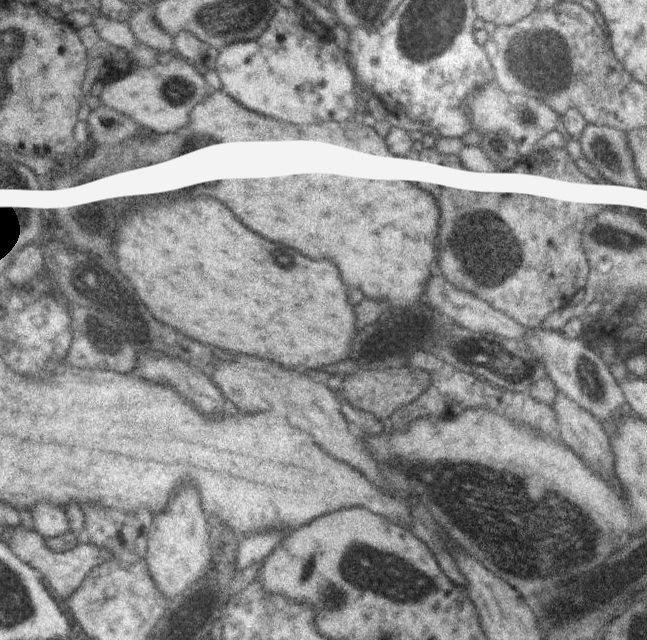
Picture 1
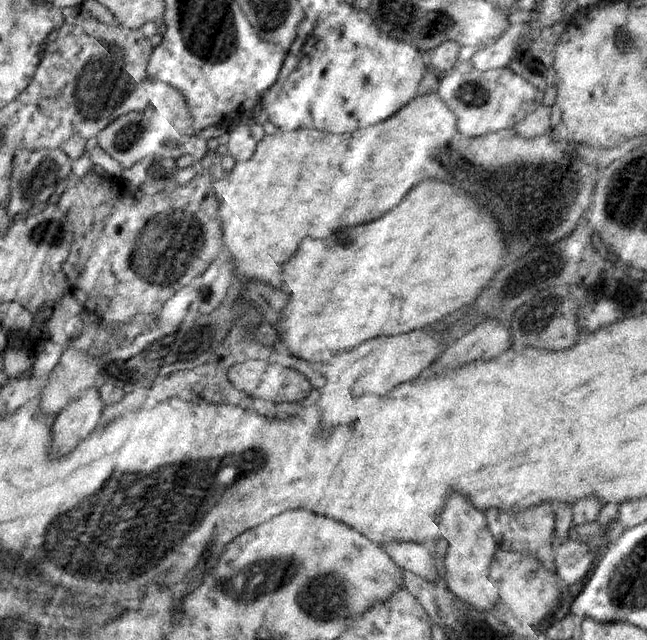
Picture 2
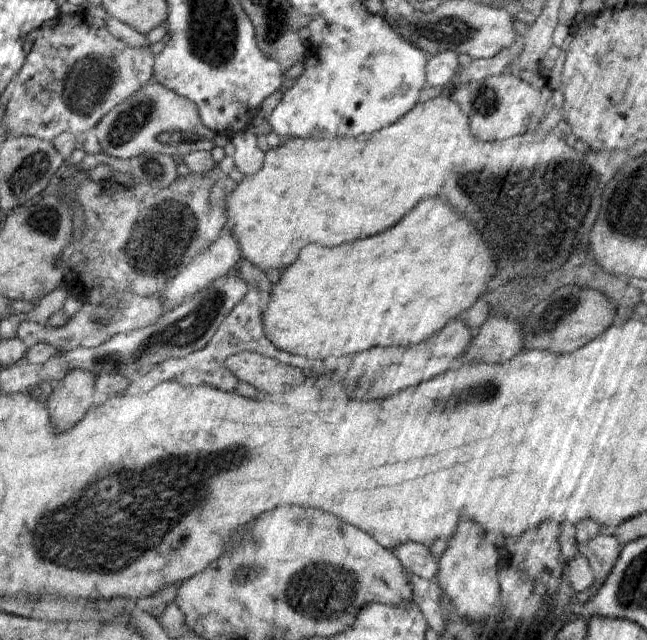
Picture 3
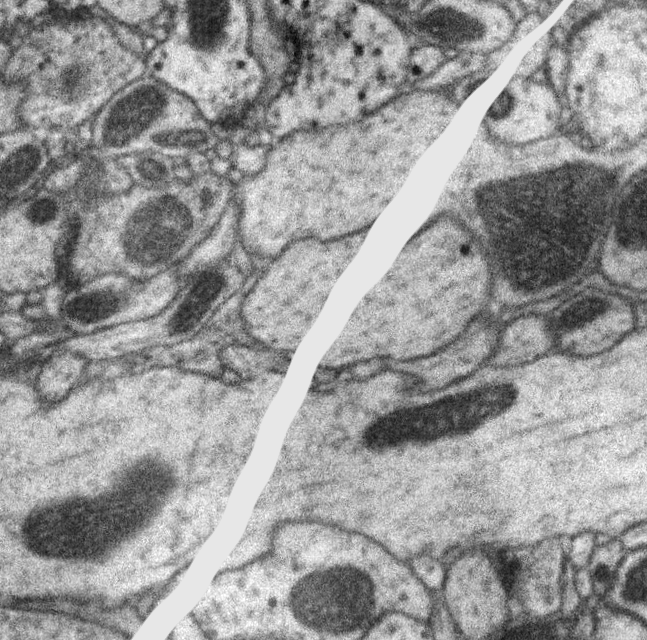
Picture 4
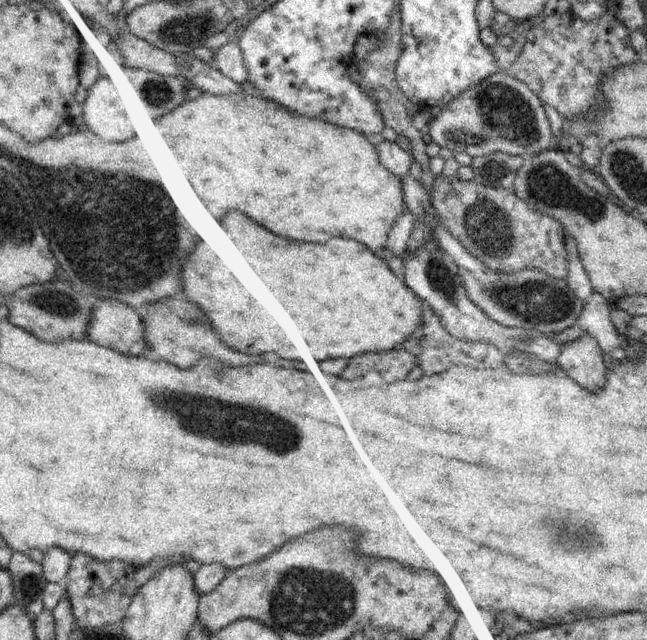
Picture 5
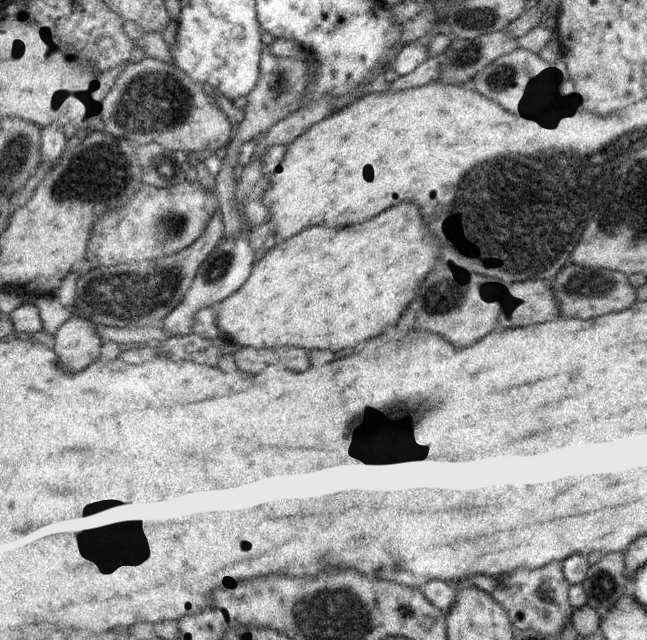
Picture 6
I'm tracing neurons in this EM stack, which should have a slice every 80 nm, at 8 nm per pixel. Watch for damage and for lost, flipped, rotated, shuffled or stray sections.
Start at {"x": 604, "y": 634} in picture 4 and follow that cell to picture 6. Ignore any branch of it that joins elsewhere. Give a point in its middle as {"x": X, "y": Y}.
{"x": 633, "y": 635}

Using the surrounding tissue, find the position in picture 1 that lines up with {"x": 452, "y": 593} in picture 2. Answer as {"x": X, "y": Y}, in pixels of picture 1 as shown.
{"x": 200, "y": 593}

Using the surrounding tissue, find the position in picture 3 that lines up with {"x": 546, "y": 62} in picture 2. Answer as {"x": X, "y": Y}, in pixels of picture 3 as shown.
{"x": 552, "y": 70}

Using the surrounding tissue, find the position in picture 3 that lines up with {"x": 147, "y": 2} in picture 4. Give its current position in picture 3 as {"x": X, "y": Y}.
{"x": 152, "y": 6}

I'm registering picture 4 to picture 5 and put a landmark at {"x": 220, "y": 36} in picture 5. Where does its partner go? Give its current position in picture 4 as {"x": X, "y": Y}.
{"x": 427, "y": 36}

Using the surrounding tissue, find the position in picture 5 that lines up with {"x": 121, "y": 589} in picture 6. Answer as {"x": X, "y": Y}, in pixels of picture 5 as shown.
{"x": 531, "y": 583}

